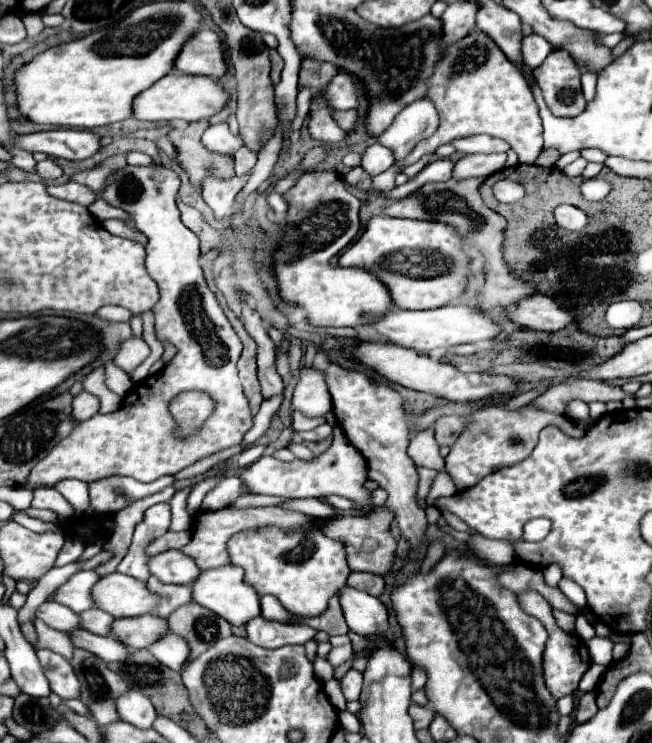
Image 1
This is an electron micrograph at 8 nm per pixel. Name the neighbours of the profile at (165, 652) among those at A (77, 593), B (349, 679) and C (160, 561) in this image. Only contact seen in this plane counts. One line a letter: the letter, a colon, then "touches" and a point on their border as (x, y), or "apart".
A: apart
B: apart
C: apart

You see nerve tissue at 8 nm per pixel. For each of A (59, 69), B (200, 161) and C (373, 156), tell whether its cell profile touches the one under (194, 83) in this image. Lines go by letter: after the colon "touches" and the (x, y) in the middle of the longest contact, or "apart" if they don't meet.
A: touches (151, 85)
B: touches (196, 120)
C: apart

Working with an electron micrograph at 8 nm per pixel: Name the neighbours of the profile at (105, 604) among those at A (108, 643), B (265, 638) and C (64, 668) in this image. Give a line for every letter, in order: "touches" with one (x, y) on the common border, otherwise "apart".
A: apart
B: apart
C: apart

